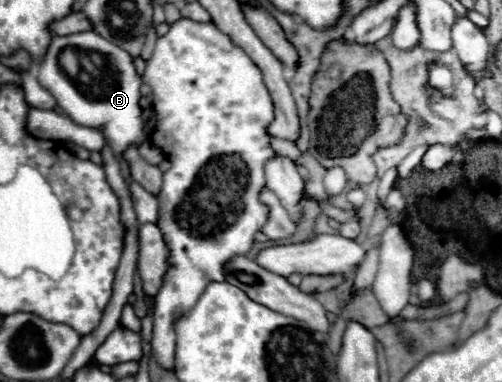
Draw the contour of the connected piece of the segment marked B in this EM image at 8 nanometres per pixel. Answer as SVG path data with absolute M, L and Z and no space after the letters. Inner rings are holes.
M82 32L82 34L70 34L70 36L54 36L52 44L48 48L48 54L38 64L38 82L56 98L58 106L70 116L76 124L88 126L94 130L100 130L110 152L116 156L122 168L122 176L126 184L130 186L134 180L130 176L130 166L124 160L124 152L130 146L140 146L148 138L144 134L144 120L142 120L142 106L140 106L140 86L142 78L134 68L134 58L120 48L118 44L102 38L96 32ZM64 48L74 48L78 52L98 52L98 58L102 60L102 86L88 86L80 80L72 80L60 66L58 56Z

